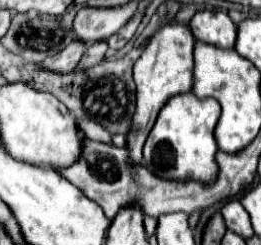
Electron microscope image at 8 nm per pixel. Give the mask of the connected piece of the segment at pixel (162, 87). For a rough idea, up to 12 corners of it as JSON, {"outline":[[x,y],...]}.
{"outline":[[157,31],[133,67],[137,111],[127,149],[143,143],[175,95],[191,93],[195,37]]}

